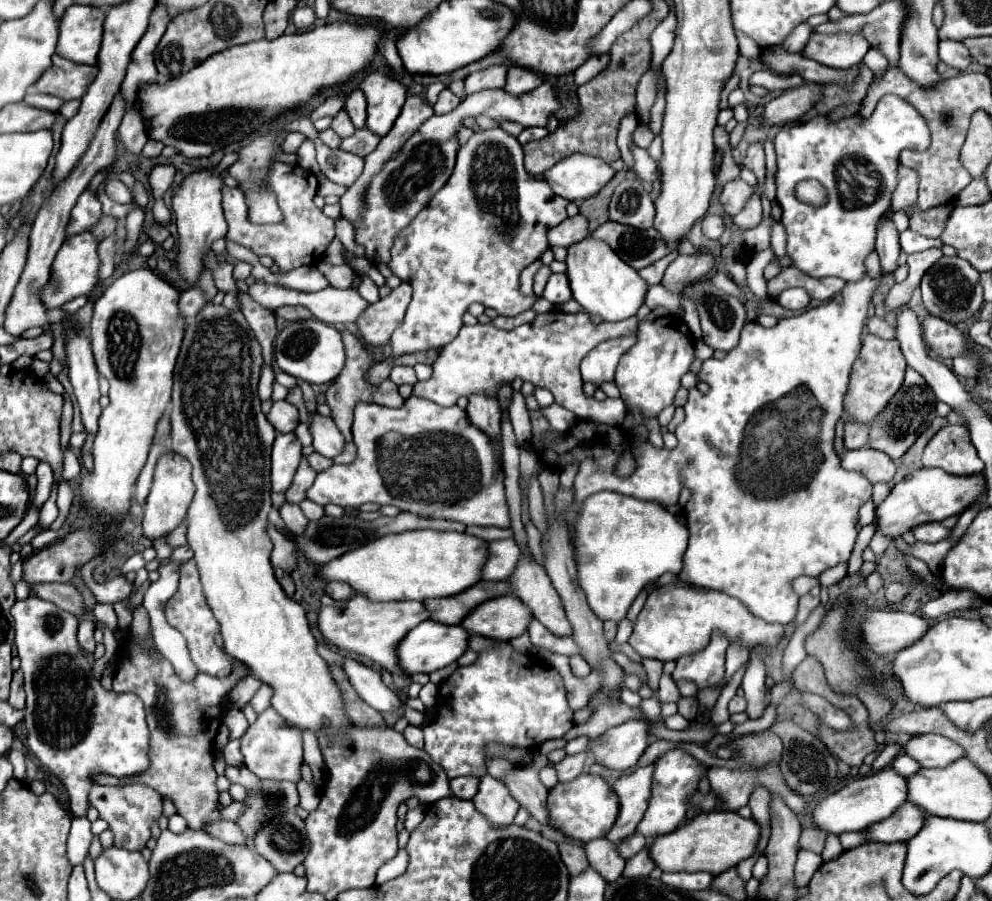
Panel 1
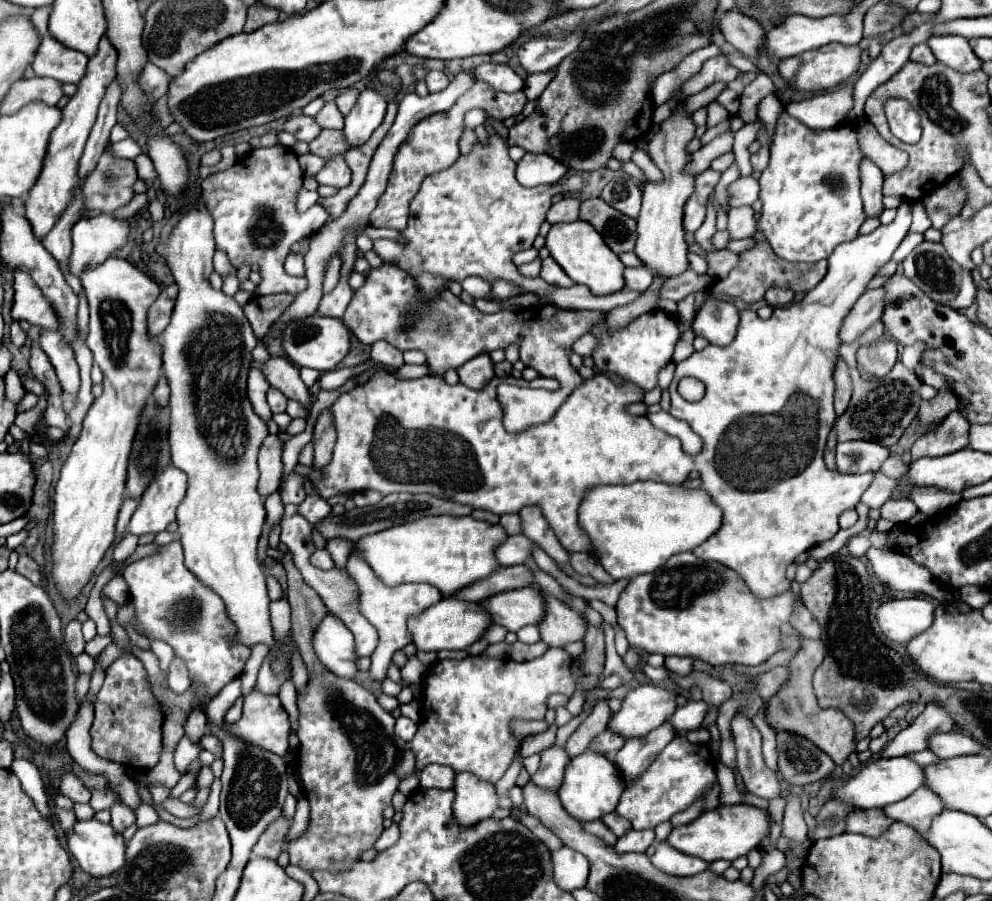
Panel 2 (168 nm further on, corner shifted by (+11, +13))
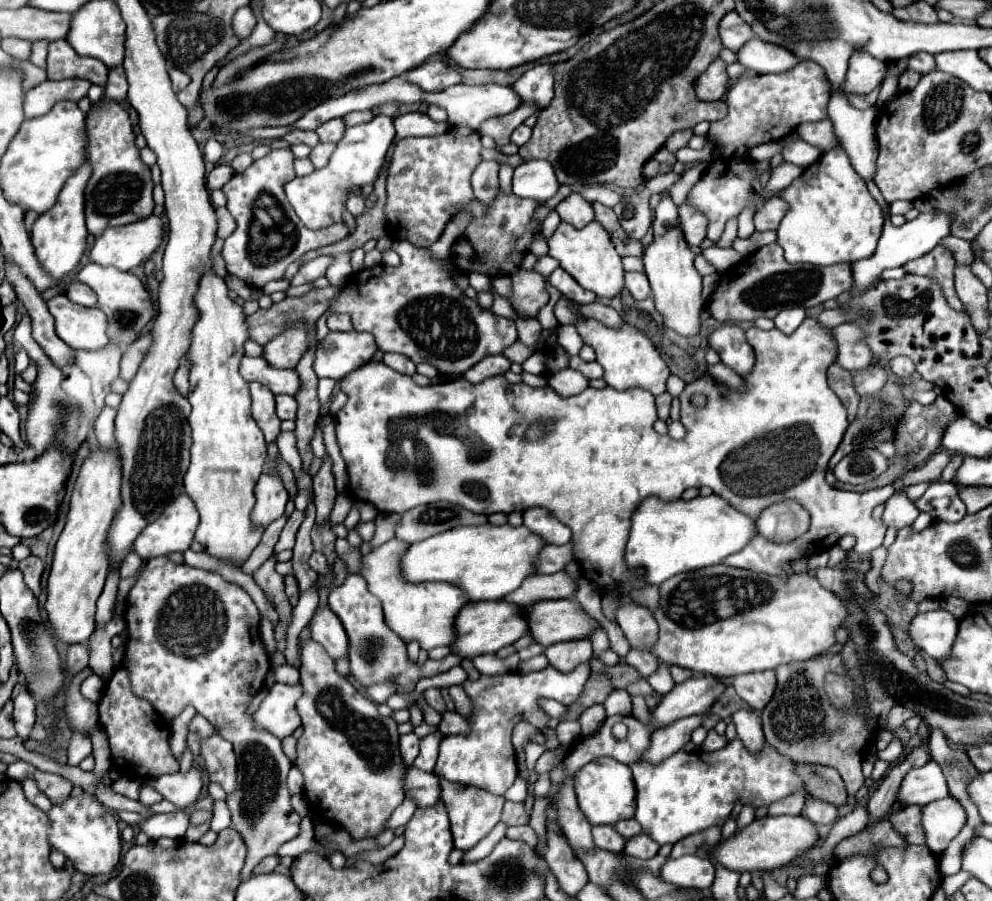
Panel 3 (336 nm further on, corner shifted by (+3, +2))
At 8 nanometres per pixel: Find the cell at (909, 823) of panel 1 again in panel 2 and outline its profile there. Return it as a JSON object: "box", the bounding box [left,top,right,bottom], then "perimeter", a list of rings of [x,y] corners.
{"box":[886,786,944,834],"perimeter":[[[928,786],[918,788],[910,798],[904,798],[900,802],[894,802],[892,806],[886,806],[886,814],[898,822],[904,822],[912,826],[916,832],[924,834],[928,826],[932,824],[932,818],[936,814],[942,814],[944,802],[940,802],[940,796],[934,794]]]}

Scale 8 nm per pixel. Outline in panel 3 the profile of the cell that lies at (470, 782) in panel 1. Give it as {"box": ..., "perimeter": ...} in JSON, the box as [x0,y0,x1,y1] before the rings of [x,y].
{"box":[404,767,442,807],"perimeter":[[[410,767],[404,777],[404,783],[406,783],[406,793],[410,793],[416,799],[418,807],[428,807],[440,801],[440,793],[442,793],[440,781],[434,773],[424,773],[420,769]]]}

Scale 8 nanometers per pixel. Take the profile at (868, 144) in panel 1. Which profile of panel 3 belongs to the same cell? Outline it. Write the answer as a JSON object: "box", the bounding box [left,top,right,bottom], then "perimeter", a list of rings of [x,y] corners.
{"box":[776,145,882,265],"perimeter":[[[838,145],[812,163],[794,183],[780,193],[780,197],[788,203],[788,211],[780,221],[776,235],[778,245],[784,249],[784,257],[788,263],[812,263],[812,265],[836,265],[836,263],[850,263],[858,259],[866,259],[874,253],[878,237],[882,233],[882,211],[874,197],[868,193],[866,183],[858,177],[858,173],[850,165],[850,157]]]}

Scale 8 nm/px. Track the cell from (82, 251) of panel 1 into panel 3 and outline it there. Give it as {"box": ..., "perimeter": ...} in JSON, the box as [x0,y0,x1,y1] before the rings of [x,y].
{"box":[90,215,164,271],"perimeter":[[[150,215],[150,217],[130,223],[130,225],[108,227],[108,229],[104,229],[102,235],[96,237],[94,247],[90,251],[90,261],[98,263],[98,265],[112,265],[120,271],[130,271],[130,269],[138,267],[140,263],[144,263],[156,251],[156,247],[162,241],[162,233],[164,233],[162,221],[156,215]]]}

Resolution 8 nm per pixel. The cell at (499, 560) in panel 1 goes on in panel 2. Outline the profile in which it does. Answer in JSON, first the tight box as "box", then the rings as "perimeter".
{"box":[496,534,534,566],"perimeter":[[[524,534],[518,536],[508,536],[508,540],[496,550],[496,558],[502,566],[516,566],[516,564],[524,564],[534,550],[534,542],[530,538],[526,538]]]}

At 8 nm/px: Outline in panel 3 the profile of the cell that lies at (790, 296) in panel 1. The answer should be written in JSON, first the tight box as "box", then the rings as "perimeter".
{"box":[774,307,806,335],"perimeter":[[[792,307],[792,309],[782,309],[782,311],[776,315],[774,323],[776,323],[776,327],[778,327],[782,333],[790,335],[792,331],[798,329],[798,325],[800,325],[804,319],[806,319],[804,309],[802,309],[802,307]]]}

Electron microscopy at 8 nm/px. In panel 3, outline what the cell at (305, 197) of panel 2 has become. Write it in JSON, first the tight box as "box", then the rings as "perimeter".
{"box":[286,115,394,229],"perimeter":[[[376,115],[370,123],[348,127],[344,139],[338,143],[330,163],[312,175],[296,177],[286,185],[286,197],[294,207],[296,215],[308,229],[322,229],[334,221],[342,221],[342,211],[346,207],[348,189],[352,185],[362,187],[378,179],[378,169],[384,163],[386,151],[394,139],[394,121],[386,115]]]}

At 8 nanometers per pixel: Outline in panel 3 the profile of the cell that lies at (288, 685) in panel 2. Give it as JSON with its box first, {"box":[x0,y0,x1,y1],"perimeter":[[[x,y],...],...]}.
{"box":[274,664,300,685],"perimeter":[[[288,664],[276,667],[276,669],[274,669],[274,675],[277,682],[288,685],[296,685],[300,683],[299,669]]]}

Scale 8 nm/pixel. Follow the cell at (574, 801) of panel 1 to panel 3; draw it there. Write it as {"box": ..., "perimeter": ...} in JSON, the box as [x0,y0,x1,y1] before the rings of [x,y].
{"box":[574,757,636,825],"perimeter":[[[608,757],[592,761],[574,775],[574,787],[576,787],[578,807],[592,825],[614,825],[616,821],[634,817],[636,797],[634,797],[632,771],[628,765]]]}

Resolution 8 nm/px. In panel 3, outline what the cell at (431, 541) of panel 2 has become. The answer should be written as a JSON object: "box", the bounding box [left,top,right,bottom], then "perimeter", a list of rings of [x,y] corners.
{"box":[400,525,544,601],"perimeter":[[[480,525],[480,527],[454,527],[444,533],[432,535],[424,541],[412,543],[400,557],[400,573],[408,583],[444,581],[460,587],[470,601],[500,599],[520,587],[524,577],[534,573],[534,561],[544,547],[528,529],[506,525]]]}

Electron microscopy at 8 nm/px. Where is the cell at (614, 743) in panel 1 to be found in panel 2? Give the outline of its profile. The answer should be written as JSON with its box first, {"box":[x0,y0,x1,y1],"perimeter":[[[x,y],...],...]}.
{"box":[608,684,676,738],"perimeter":[[[654,684],[636,686],[624,698],[620,712],[610,716],[608,726],[624,738],[646,736],[650,730],[664,724],[674,714],[676,706],[674,692]]]}

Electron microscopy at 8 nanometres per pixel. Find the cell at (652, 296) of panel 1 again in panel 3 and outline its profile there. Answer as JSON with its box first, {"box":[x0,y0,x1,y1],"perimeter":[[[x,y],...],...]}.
{"box":[626,273,650,301],"perimeter":[[[626,273],[626,289],[634,297],[634,301],[644,301],[650,295],[650,281],[644,273]]]}

